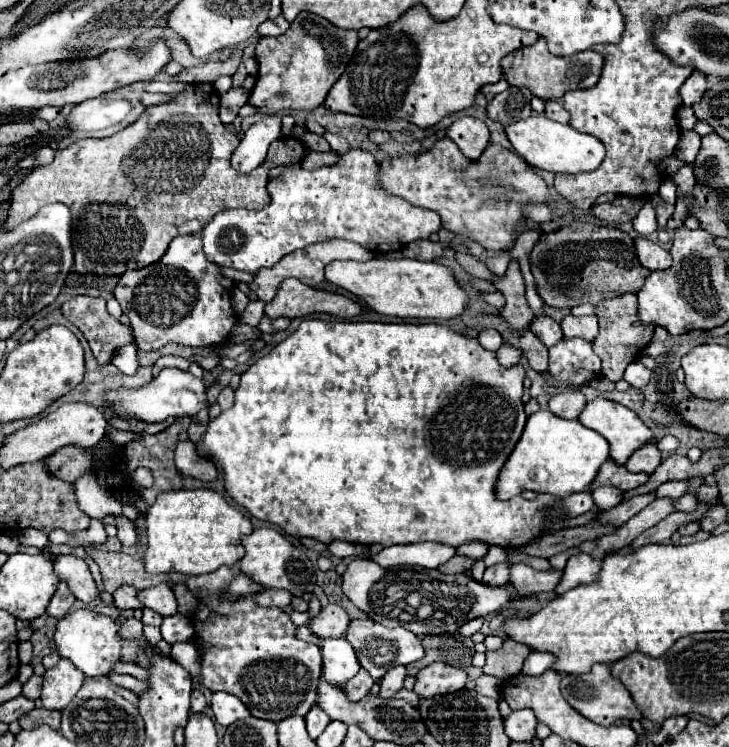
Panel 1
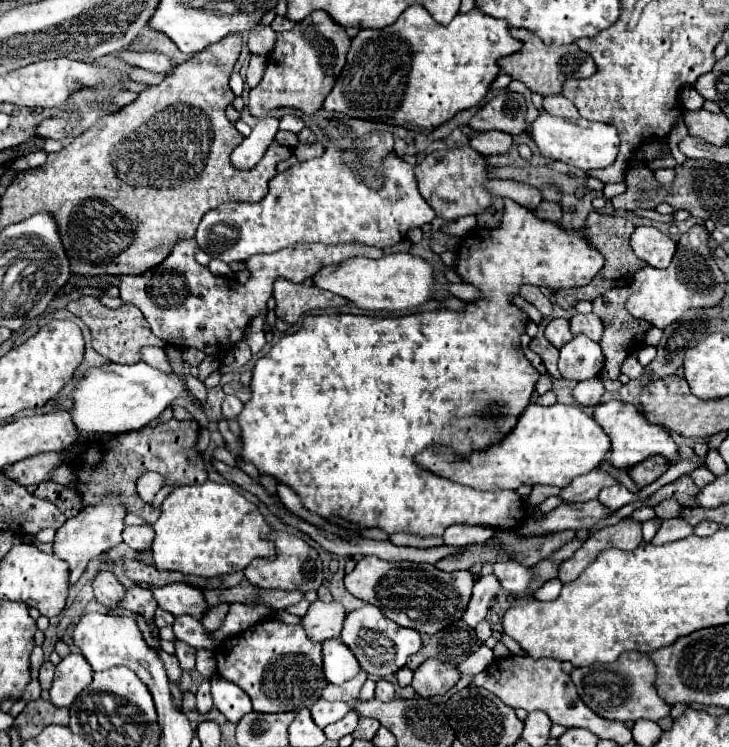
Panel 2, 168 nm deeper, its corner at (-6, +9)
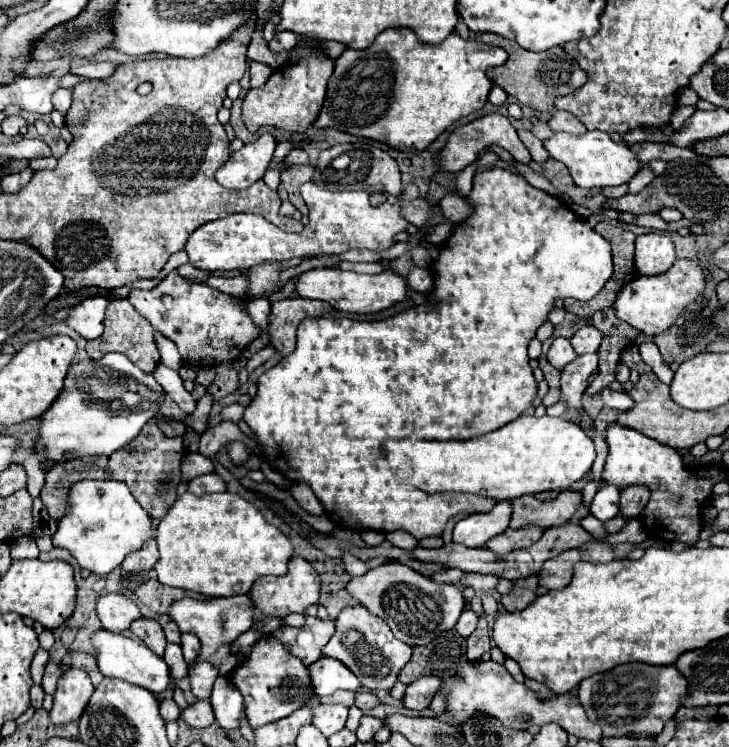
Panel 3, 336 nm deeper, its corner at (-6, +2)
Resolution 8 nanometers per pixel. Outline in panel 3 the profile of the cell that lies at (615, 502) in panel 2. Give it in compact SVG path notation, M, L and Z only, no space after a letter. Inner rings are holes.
M603 485L591 503L591 515L599 521L611 521L619 515L619 491L615 485Z

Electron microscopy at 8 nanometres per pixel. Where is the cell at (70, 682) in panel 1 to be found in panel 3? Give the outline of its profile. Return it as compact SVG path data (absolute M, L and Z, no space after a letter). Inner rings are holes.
M69 667L57 681L57 691L53 695L53 709L49 711L51 721L57 725L77 721L91 695L93 695L93 683L87 671Z

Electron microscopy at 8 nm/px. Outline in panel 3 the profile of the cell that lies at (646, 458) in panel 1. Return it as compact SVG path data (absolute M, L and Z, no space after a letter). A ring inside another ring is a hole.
M633 485L627 489L621 489L621 515L629 519L639 517L649 501L649 495L651 491L645 485Z

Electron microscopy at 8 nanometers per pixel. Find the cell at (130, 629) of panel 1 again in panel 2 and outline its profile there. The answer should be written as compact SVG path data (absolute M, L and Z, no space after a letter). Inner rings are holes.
M159 650L159 656L161 656L161 660L165 662L165 670L167 670L167 674L169 674L169 680L171 680L173 684L177 684L177 686L179 686L181 666L179 666L177 658L175 658L175 656L171 656L171 654L167 654L167 652L163 652L163 650Z

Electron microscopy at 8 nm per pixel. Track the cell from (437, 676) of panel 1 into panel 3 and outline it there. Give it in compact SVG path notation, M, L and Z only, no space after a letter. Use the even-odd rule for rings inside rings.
M435 675L419 677L411 685L407 685L407 693L403 697L403 703L407 709L425 709L429 707L433 695L439 691L441 679Z

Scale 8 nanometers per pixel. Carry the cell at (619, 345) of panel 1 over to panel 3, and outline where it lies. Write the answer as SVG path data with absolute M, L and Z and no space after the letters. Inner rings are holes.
M615 307L597 311L591 317L591 325L595 325L603 333L603 343L599 347L599 373L587 387L587 393L595 395L615 381L615 367L619 365L621 351L635 343L639 331L629 323L621 321L615 315Z

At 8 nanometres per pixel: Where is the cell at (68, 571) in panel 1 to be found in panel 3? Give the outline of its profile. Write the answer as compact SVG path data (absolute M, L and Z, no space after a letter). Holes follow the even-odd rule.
M105 593L97 599L97 617L103 629L121 633L125 631L133 619L141 617L139 607L123 593Z

